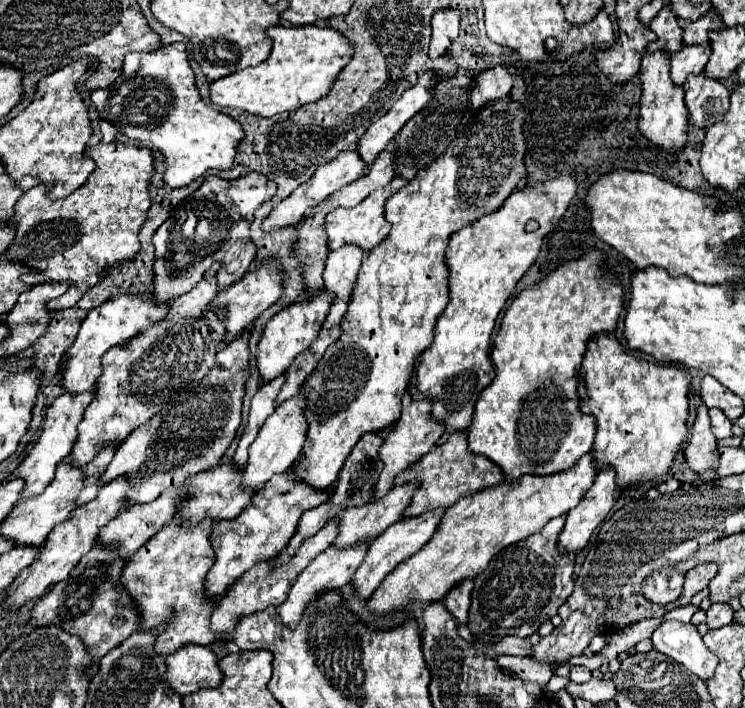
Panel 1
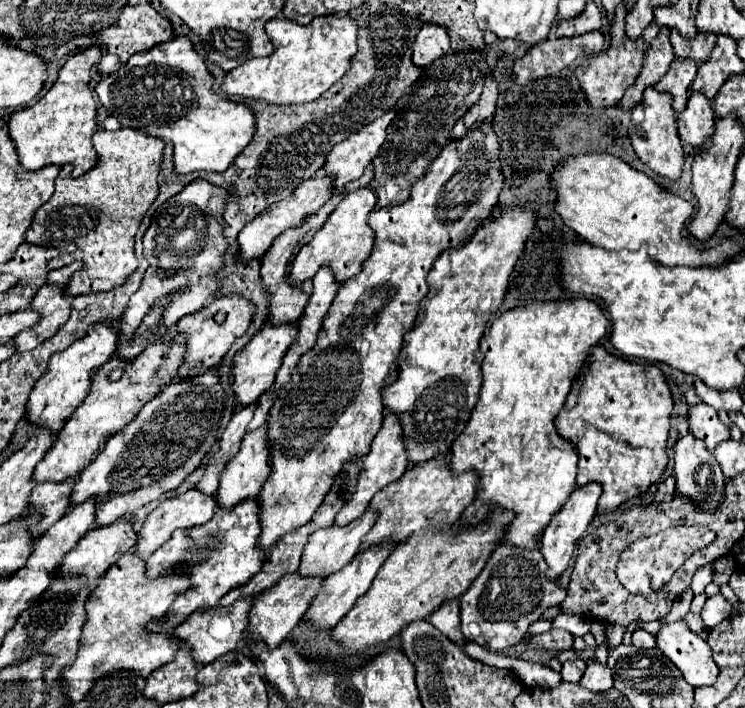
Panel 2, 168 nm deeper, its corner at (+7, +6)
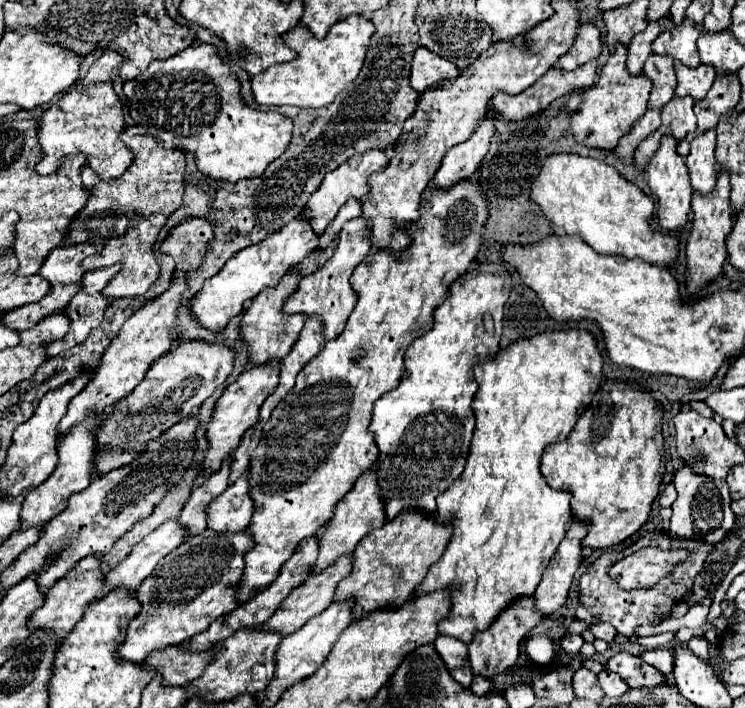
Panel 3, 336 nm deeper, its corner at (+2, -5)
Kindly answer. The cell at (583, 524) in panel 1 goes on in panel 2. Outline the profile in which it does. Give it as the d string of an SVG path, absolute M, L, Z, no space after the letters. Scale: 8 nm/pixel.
M590 482L590 484L586 484L586 486L576 486L574 492L570 494L568 502L552 516L550 524L546 526L544 536L542 536L542 548L540 548L540 550L542 550L542 556L544 556L546 564L548 564L546 576L548 576L550 580L558 578L558 576L568 568L568 564L570 564L570 560L572 560L572 556L574 556L574 548L576 548L578 540L584 536L584 532L586 532L590 520L592 520L594 514L596 514L600 494L602 494L602 486L600 486L598 482Z

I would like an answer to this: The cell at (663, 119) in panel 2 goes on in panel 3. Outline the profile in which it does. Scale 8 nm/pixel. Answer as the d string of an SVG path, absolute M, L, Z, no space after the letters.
M665 135L661 139L661 147L659 147L657 155L653 155L653 159L647 167L647 183L649 183L651 193L657 199L657 221L665 233L681 231L687 225L689 211L691 211L691 197L693 197L693 189L689 187L687 167L683 163L683 157L677 155L675 147L677 147L677 141L669 139L669 135Z

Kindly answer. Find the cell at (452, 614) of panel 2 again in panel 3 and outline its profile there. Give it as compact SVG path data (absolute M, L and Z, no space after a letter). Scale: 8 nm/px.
M437 637L435 641L437 653L441 655L441 659L445 661L449 675L461 683L463 687L469 687L473 681L473 675L469 671L469 661L467 661L467 645L463 645L461 641L453 639L453 637Z

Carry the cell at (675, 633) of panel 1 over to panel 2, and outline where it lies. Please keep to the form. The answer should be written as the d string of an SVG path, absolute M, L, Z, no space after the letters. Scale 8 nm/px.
M684 620L662 626L656 634L656 646L682 670L690 686L712 686L716 682L718 668L712 660L712 648Z

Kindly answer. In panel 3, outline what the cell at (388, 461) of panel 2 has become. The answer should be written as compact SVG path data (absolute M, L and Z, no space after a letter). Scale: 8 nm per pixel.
M369 471L365 475L361 475L355 483L355 487L335 505L333 509L333 517L329 519L329 523L325 523L325 529L321 535L317 535L319 541L319 557L317 561L311 565L309 573L317 575L323 573L327 567L331 567L339 557L353 553L357 543L369 535L373 529L383 527L385 523L385 515L383 515L383 507L381 507L381 495L377 495L377 479L375 473Z

